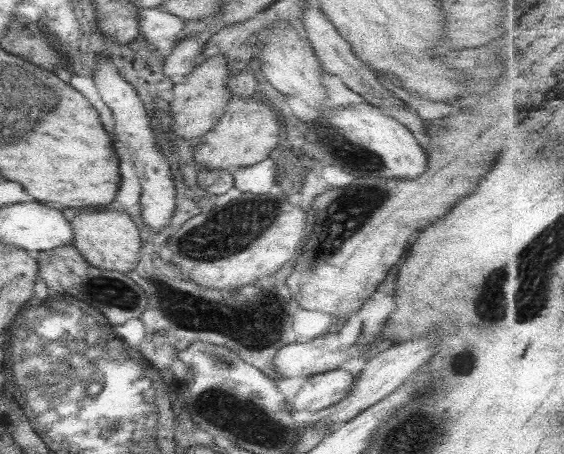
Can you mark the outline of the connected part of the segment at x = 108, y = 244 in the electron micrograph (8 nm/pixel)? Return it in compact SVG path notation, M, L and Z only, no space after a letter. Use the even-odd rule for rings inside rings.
M82 208L69 222L72 226L71 246L92 266L108 271L126 273L135 267L140 249L139 231L132 218L112 208Z

